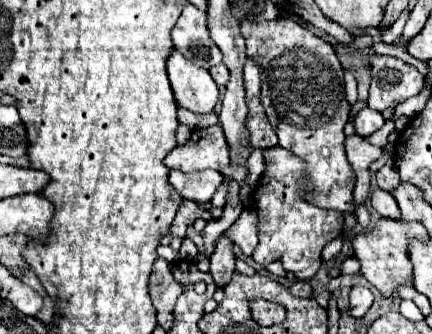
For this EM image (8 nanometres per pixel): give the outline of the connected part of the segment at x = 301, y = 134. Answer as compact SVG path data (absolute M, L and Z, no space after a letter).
M276 18L264 22L240 22L242 36L246 40L246 54L258 62L262 72L262 104L266 116L280 138L280 146L300 156L308 164L308 178L314 184L314 192L306 192L304 198L320 208L332 208L338 212L352 212L352 188L354 188L354 170L346 160L344 152L344 126L348 122L350 104L344 94L344 74L338 62L336 52L328 42L314 36L306 28L298 26L292 20Z

